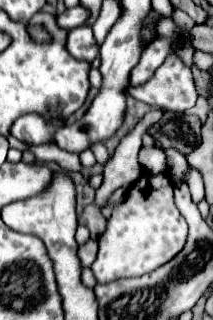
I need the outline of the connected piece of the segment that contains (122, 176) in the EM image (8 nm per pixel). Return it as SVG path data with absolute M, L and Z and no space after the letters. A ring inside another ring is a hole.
M151 110L151 112L147 112L143 116L143 120L139 122L139 126L121 140L121 144L115 148L113 156L109 156L109 160L103 164L103 178L105 180L103 180L103 186L97 190L97 196L95 196L95 206L97 208L103 208L103 204L107 202L107 198L117 188L129 188L131 182L139 176L141 168L139 168L137 154L141 150L141 136L161 116L163 116L163 110Z

